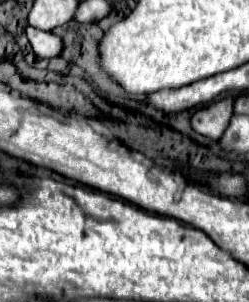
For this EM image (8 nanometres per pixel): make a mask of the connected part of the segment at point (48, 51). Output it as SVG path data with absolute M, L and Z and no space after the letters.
M25 27L25 33L27 33L27 39L29 39L29 43L39 59L49 59L49 57L59 55L61 39L57 35L47 33L47 31L39 31L33 27Z

